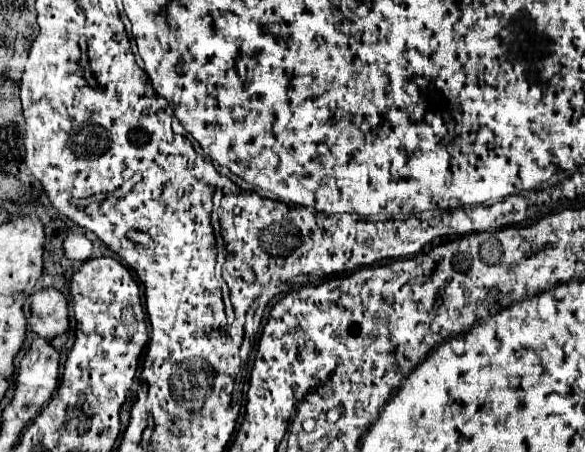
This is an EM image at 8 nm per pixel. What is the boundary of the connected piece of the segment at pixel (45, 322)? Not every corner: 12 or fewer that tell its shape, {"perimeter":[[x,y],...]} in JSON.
{"perimeter":[[57,289],[29,297],[29,329],[51,341],[69,327]]}

